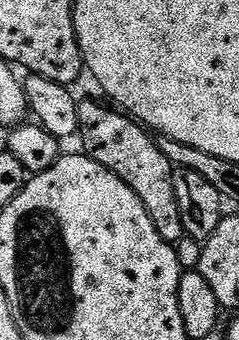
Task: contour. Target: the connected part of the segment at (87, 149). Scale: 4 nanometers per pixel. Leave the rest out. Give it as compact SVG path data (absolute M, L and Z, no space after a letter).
M79 100L79 136L83 140L82 151L92 156L105 170L117 174L137 198L141 198L141 206L149 214L153 226L157 226L157 234L165 238L172 246L184 236L181 226L181 213L177 207L177 194L173 194L173 174L175 168L161 154L159 141L142 124L130 116L106 103L98 104L95 100Z

